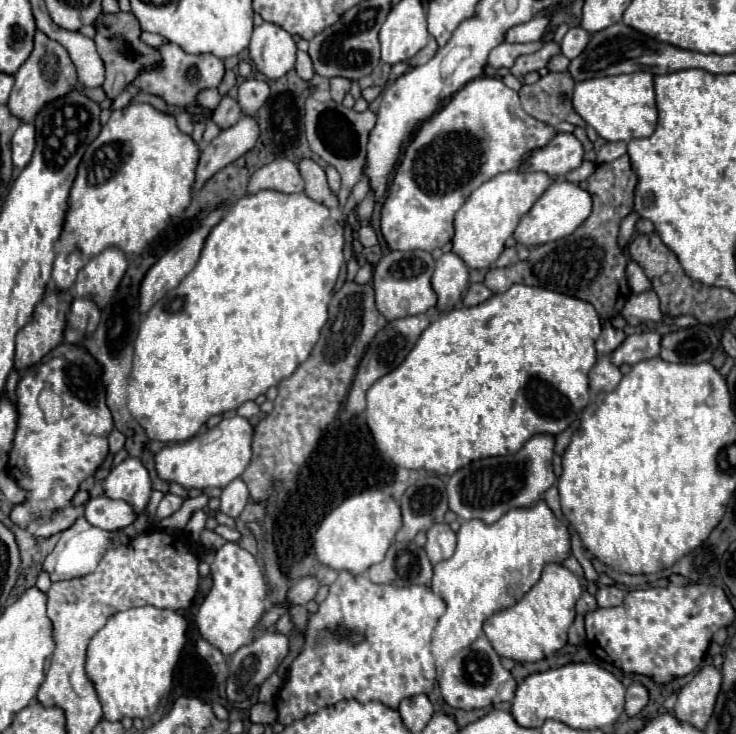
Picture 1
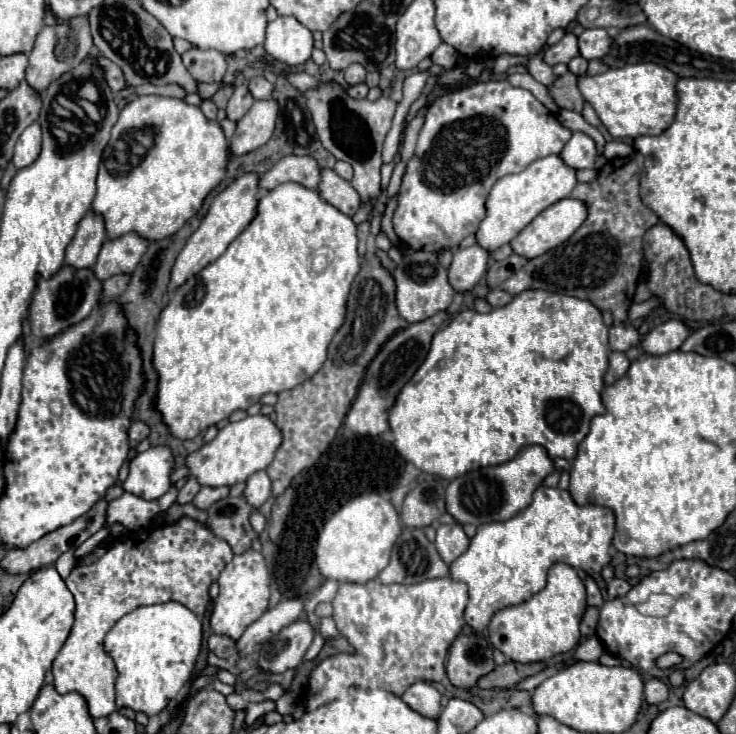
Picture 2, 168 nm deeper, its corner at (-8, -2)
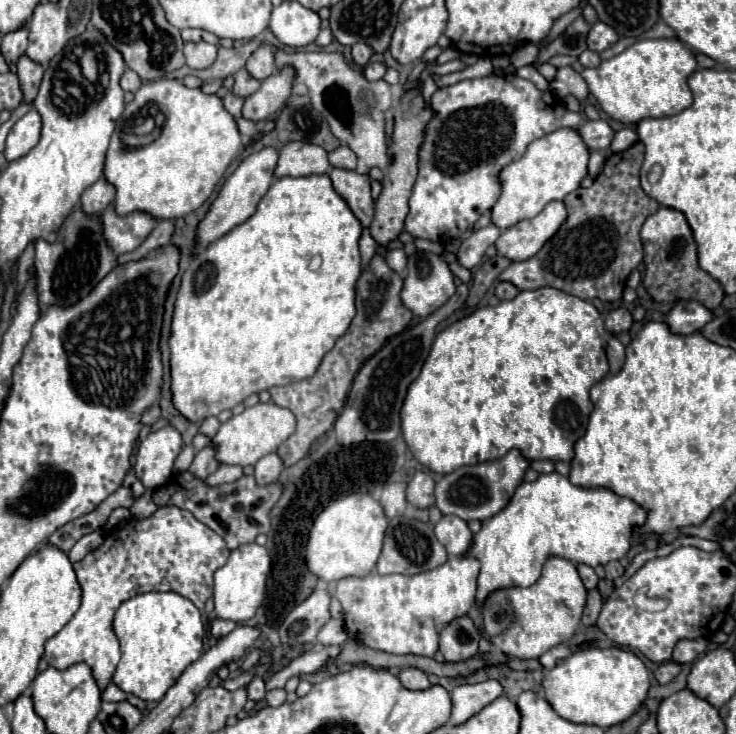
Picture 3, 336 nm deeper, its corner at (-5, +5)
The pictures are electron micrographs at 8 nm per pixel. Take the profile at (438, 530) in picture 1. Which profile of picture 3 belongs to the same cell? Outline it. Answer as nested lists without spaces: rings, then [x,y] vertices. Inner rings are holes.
[[[443,516],[435,524],[435,536],[445,546],[447,554],[451,558],[465,554],[471,544],[471,538],[473,538],[471,530],[467,528],[467,522],[457,516]]]

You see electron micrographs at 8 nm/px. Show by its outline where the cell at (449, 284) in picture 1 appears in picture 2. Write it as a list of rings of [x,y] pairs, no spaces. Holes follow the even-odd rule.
[[[478,243],[472,247],[458,249],[454,253],[452,265],[448,269],[450,285],[460,293],[470,291],[480,281],[480,277],[486,273],[488,257],[490,257],[488,251],[484,247],[480,247]]]

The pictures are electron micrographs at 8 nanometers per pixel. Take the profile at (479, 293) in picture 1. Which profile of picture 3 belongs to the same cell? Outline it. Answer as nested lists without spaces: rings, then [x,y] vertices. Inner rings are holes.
[[[499,282],[499,284],[495,286],[495,296],[497,296],[499,300],[511,300],[517,292],[519,292],[519,290],[517,290],[511,282]]]

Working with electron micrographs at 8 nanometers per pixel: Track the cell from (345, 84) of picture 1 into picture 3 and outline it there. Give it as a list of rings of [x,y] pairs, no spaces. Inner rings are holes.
[[[355,44],[355,46],[351,48],[353,62],[359,64],[359,66],[367,66],[371,54],[373,54],[373,52],[371,52],[371,48],[367,48],[367,44]]]

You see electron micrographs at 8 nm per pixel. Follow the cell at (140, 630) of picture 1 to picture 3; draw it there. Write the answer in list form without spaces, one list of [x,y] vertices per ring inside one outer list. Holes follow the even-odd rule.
[[[175,592],[137,594],[115,612],[113,630],[121,644],[121,660],[113,684],[145,702],[159,702],[181,672],[201,656],[203,622],[195,604]]]

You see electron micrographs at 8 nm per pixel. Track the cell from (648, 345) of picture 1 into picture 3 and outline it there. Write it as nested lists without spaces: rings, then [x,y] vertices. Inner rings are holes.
[[[677,302],[665,316],[665,324],[669,326],[669,330],[679,336],[699,332],[699,328],[707,324],[707,320],[711,320],[711,312],[699,302]]]

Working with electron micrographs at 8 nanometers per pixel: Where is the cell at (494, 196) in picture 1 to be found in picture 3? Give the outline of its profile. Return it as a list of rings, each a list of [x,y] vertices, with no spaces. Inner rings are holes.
[[[571,128],[555,130],[531,142],[523,158],[511,162],[501,170],[499,174],[501,196],[491,208],[491,222],[497,228],[507,230],[521,220],[537,216],[549,202],[563,200],[569,192],[579,188],[583,176],[587,174],[587,160],[589,160],[589,150],[583,144],[577,130]]]

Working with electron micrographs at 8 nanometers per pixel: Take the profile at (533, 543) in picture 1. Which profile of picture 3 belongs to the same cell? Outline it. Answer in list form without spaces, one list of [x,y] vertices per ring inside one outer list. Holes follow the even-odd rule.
[[[551,472],[539,476],[535,482],[523,482],[507,508],[503,508],[497,516],[483,520],[481,530],[473,536],[473,544],[465,552],[465,556],[475,558],[481,562],[479,578],[477,578],[477,594],[475,594],[475,606],[481,606],[485,598],[501,588],[513,588],[513,586],[531,586],[539,580],[541,568],[547,560],[547,556],[561,556],[575,564],[583,562],[591,568],[605,566],[611,560],[619,560],[627,554],[631,548],[631,528],[641,526],[645,520],[645,510],[637,506],[633,500],[617,496],[615,492],[607,488],[579,488],[569,482],[569,478]]]

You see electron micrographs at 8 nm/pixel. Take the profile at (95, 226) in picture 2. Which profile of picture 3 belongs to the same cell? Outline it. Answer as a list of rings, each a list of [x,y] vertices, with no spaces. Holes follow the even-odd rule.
[[[99,178],[93,186],[89,186],[81,196],[81,212],[99,218],[103,210],[111,204],[115,198],[115,188],[105,182],[105,178]]]

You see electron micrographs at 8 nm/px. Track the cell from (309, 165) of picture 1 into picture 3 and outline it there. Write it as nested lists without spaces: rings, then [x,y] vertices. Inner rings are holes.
[[[333,168],[329,172],[335,192],[349,204],[351,212],[363,226],[369,226],[373,220],[373,200],[371,200],[371,186],[367,176],[359,176],[353,170]]]

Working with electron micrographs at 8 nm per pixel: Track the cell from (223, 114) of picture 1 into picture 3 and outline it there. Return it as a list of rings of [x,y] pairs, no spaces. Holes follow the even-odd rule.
[[[241,68],[237,74],[235,74],[235,84],[233,84],[233,94],[235,96],[241,96],[241,98],[247,98],[247,96],[251,96],[257,88],[259,88],[259,80],[255,80],[255,78],[251,78],[249,76],[249,72],[245,70],[245,68]]]

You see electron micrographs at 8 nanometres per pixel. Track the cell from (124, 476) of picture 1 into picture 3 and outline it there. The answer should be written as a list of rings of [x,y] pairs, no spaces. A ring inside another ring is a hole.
[[[173,426],[151,432],[137,448],[133,466],[137,480],[141,480],[149,490],[163,486],[171,476],[171,468],[179,454],[179,448],[183,448],[183,442]]]

